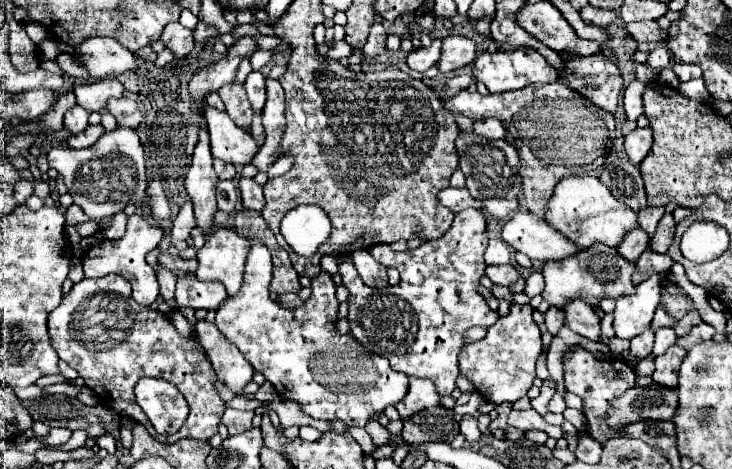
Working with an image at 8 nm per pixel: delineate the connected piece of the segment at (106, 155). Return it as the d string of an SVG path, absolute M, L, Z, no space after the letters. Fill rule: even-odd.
M115 128L105 132L91 148L85 150L73 150L65 146L51 148L47 160L49 166L61 174L67 192L73 196L73 202L81 206L83 212L95 222L121 212L127 204L141 202L147 190L143 146L137 132L131 128Z

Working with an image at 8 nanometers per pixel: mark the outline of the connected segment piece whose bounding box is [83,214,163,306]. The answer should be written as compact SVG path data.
M131 216L129 224L127 224L127 234L121 240L105 240L103 244L85 250L83 256L83 270L87 278L103 278L107 274L119 274L125 280L131 282L133 286L133 298L135 302L143 304L143 306L151 306L157 296L159 296L159 284L157 284L157 276L153 272L153 268L145 262L145 254L153 248L159 246L163 238L163 230L157 226L151 226L145 218L141 216Z

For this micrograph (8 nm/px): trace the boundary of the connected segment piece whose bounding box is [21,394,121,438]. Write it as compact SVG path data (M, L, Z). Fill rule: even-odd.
M65 394L41 396L37 400L23 400L23 408L29 410L33 420L41 420L51 428L69 428L85 430L87 436L97 438L105 432L111 432L113 438L119 438L119 414L107 406L89 408L77 398Z

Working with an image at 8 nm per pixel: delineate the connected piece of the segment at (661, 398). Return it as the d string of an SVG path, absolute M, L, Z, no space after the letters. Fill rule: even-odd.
M659 384L633 386L611 402L607 410L607 426L621 430L627 424L641 420L669 420L675 414L677 390L667 390Z

